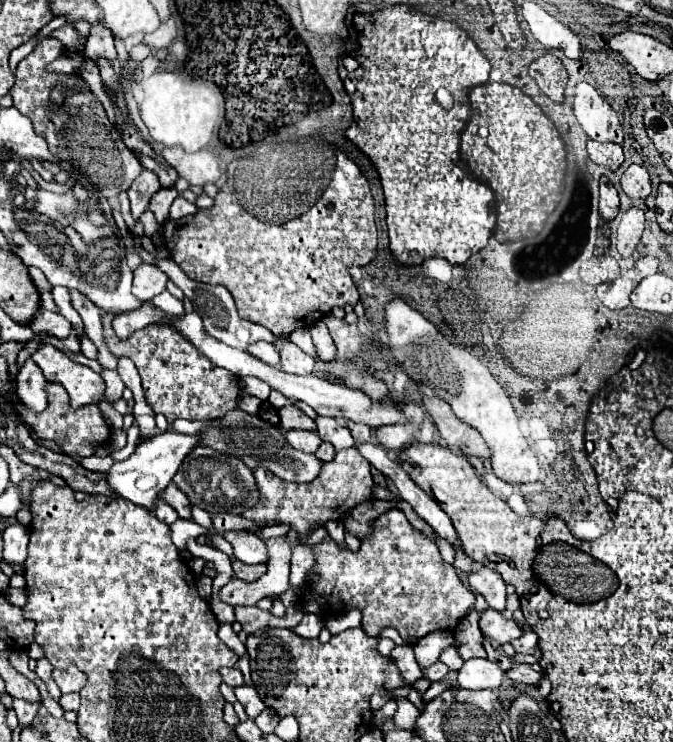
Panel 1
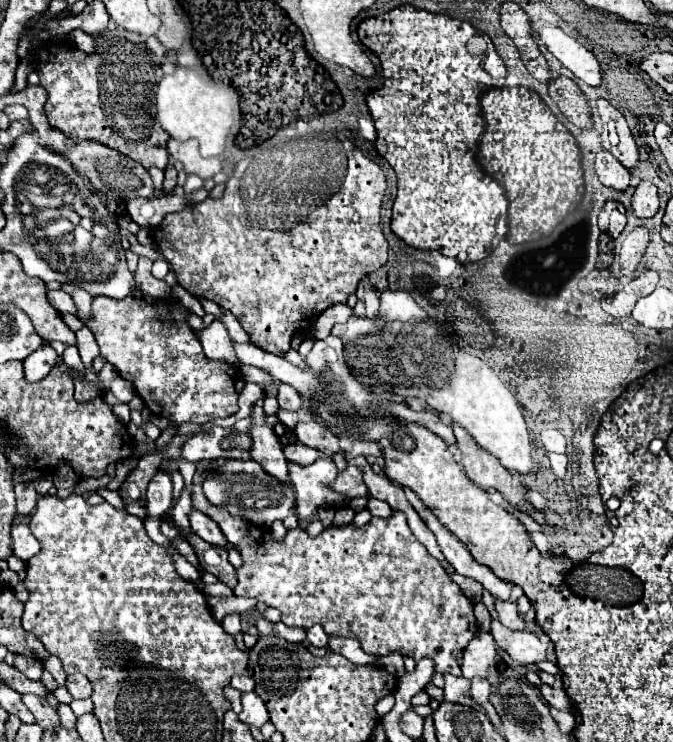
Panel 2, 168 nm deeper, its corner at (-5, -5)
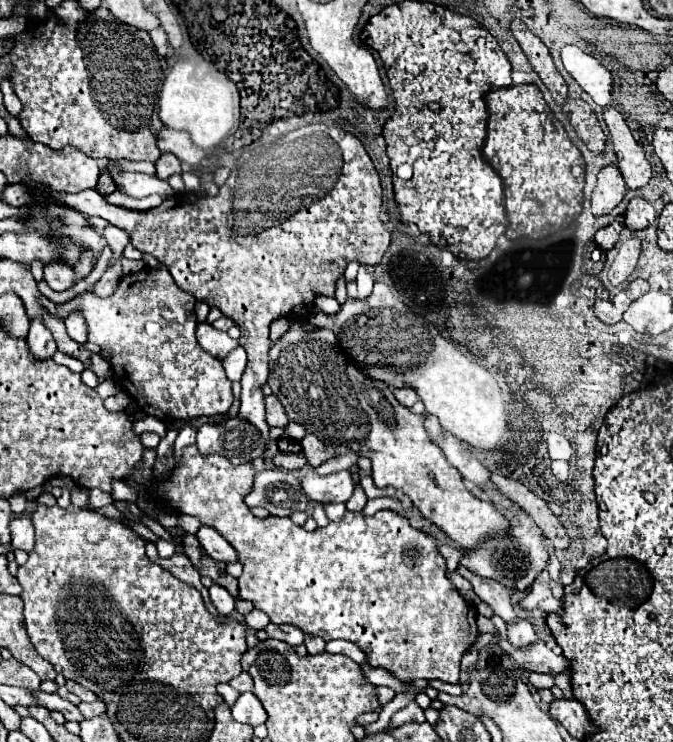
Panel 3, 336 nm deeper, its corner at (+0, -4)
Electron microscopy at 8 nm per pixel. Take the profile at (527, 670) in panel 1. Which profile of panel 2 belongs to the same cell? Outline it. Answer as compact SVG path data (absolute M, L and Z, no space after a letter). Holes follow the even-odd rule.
M542 684L540 686L540 692L542 692L542 696L544 696L544 700L552 706L552 708L556 708L556 710L562 710L562 712L570 712L570 714L574 714L576 712L576 706L572 704L572 700L566 696L566 692L560 688L552 688L552 686L546 686L546 684Z

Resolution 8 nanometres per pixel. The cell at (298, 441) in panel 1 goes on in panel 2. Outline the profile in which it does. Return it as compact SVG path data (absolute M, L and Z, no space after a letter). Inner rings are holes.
M290 444L290 446L284 446L284 456L288 462L300 464L300 466L310 466L320 456L320 452L312 450L310 446L304 446L304 444Z

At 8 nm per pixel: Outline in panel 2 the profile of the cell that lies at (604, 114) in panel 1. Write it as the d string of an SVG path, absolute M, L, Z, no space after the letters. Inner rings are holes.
M598 100L598 112L604 124L602 130L602 144L604 148L616 156L616 160L626 166L628 170L634 170L638 164L638 146L632 138L632 132L626 124L626 118L608 102L608 100Z

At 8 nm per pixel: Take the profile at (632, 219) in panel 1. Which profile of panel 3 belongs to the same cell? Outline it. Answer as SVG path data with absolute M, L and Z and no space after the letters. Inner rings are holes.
M631 237L627 239L621 247L619 247L619 253L609 269L609 281L613 285L621 285L629 279L631 271L635 269L637 265L637 259L639 259L639 253L641 253L641 241L637 237Z

